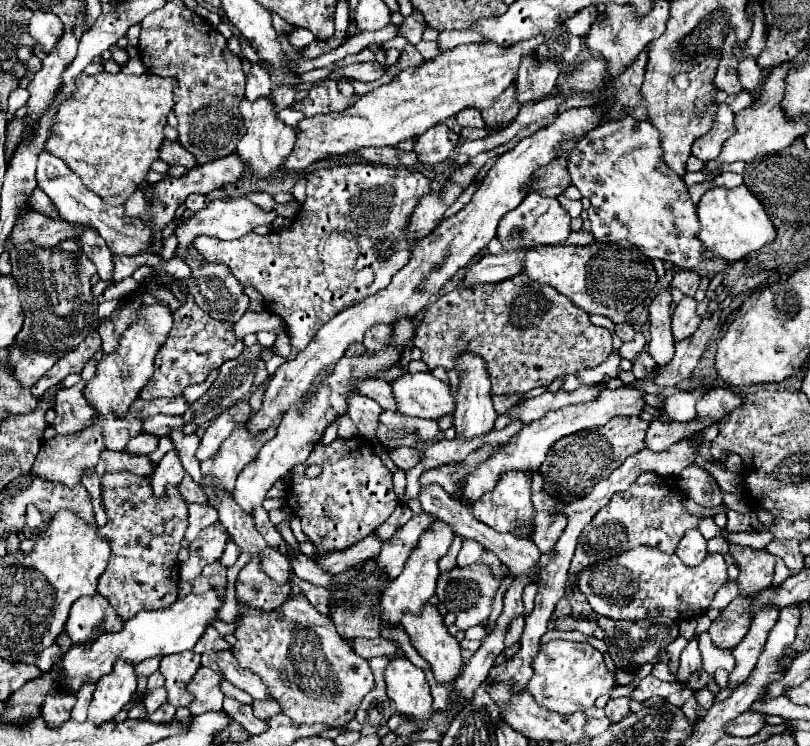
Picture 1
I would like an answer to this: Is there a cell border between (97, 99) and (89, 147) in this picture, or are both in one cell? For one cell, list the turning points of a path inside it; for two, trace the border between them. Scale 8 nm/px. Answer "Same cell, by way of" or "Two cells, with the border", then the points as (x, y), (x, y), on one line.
Same cell, by way of (78, 131), (83, 142)

